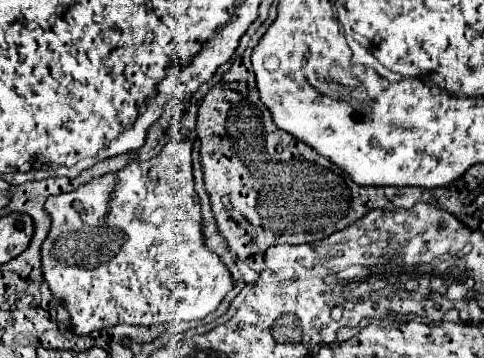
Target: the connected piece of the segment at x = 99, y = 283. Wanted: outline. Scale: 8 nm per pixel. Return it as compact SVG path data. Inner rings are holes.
M173 137L157 157L149 159L149 173L141 169L141 163L131 161L129 169L108 173L71 193L47 199L45 209L53 217L53 229L41 251L41 269L53 295L69 309L75 333L89 335L119 323L151 327L193 321L219 307L235 283L227 267L203 243L199 197L193 185L191 143Z

